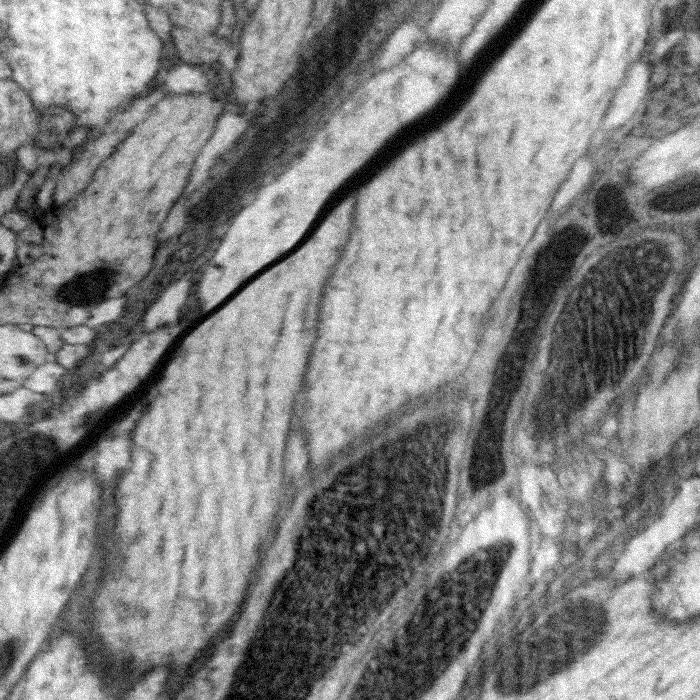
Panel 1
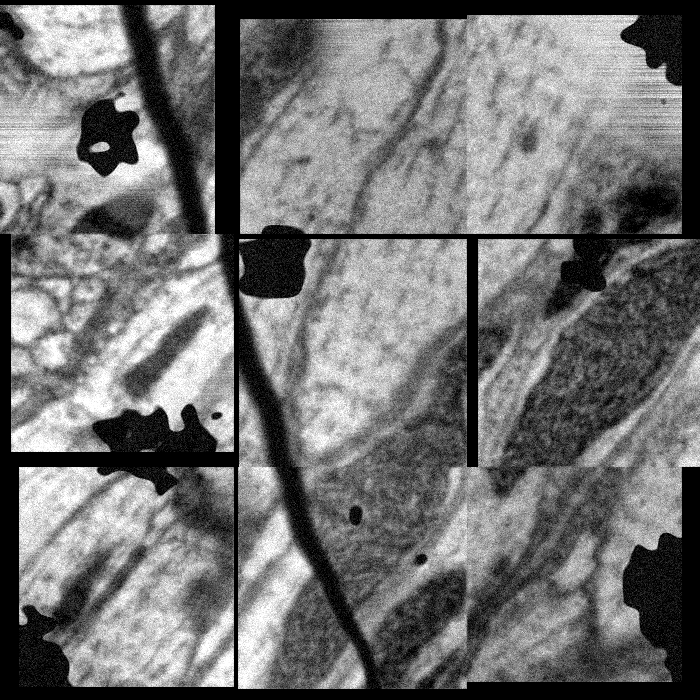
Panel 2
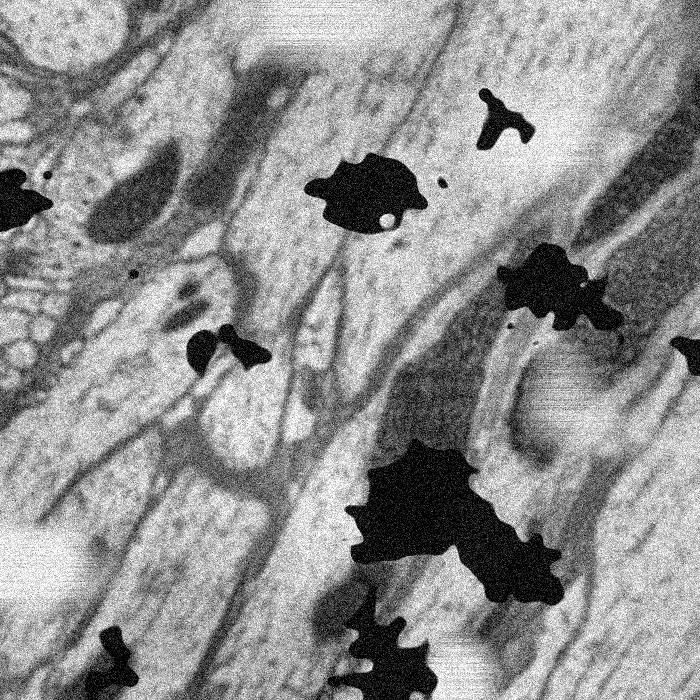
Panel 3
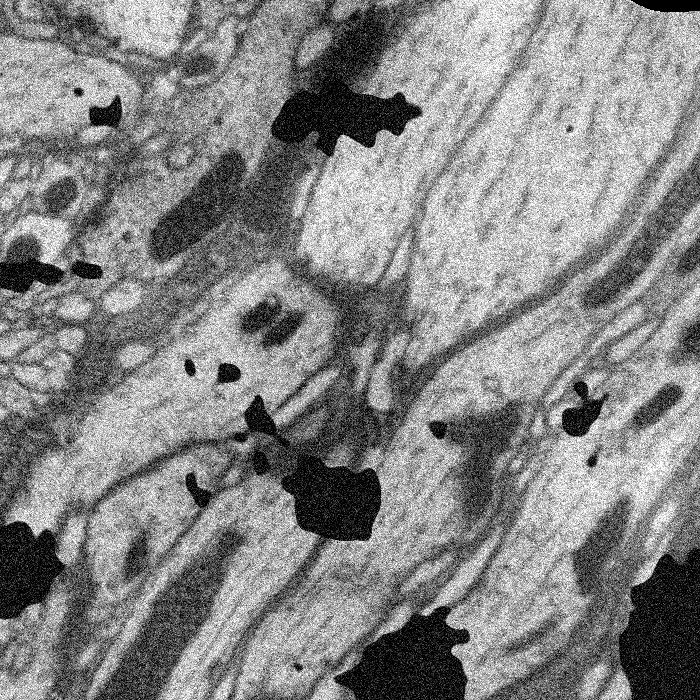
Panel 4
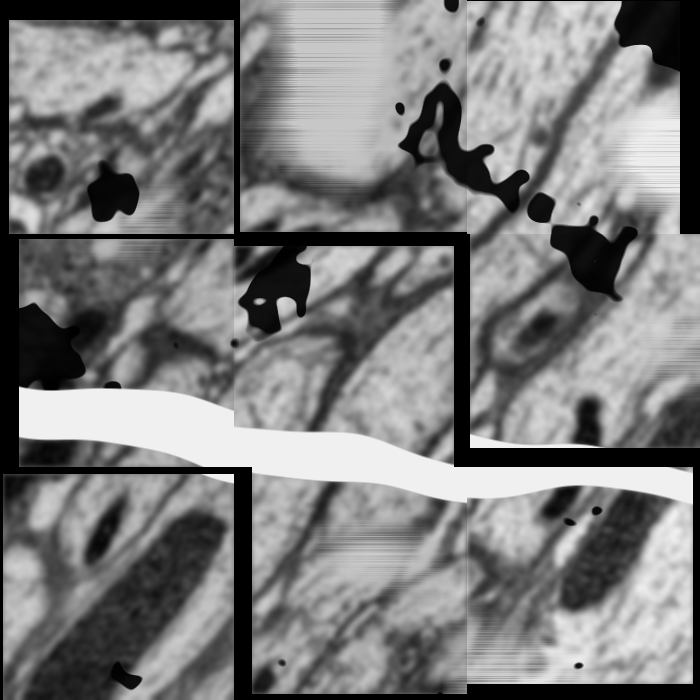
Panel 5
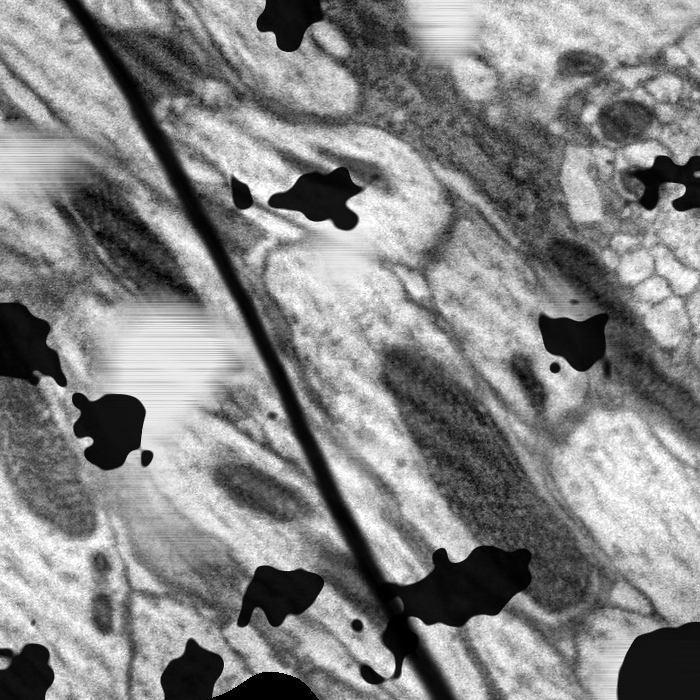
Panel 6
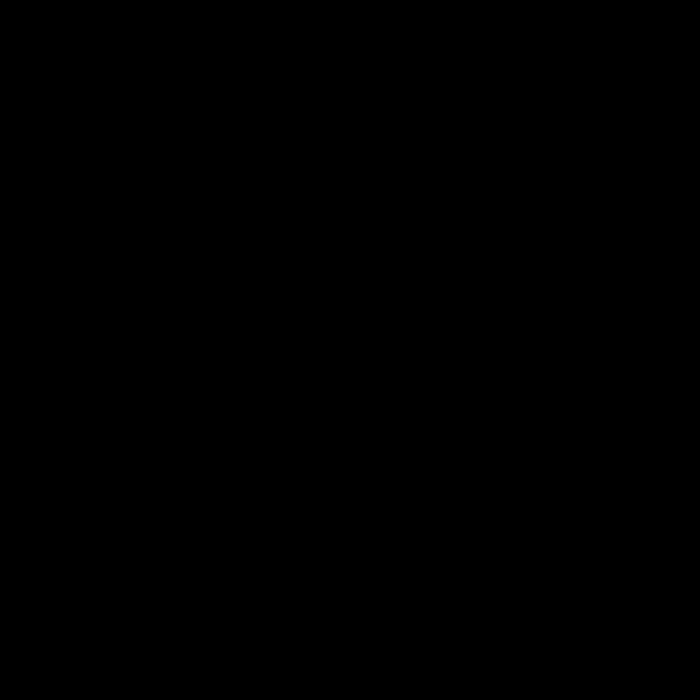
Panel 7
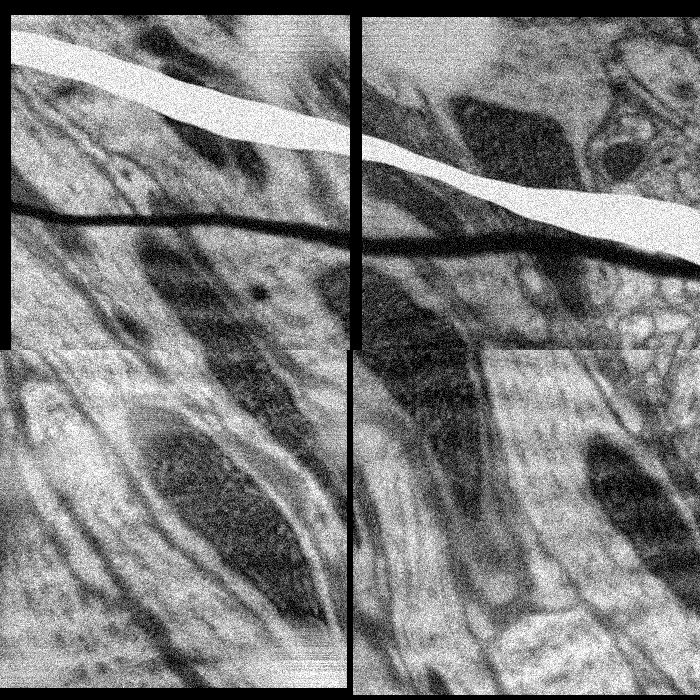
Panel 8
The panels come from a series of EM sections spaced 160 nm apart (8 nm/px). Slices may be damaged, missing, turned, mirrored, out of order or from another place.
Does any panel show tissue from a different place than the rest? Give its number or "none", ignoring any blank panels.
none

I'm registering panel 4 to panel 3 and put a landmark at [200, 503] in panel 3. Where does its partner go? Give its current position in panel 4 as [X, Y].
[224, 548]

